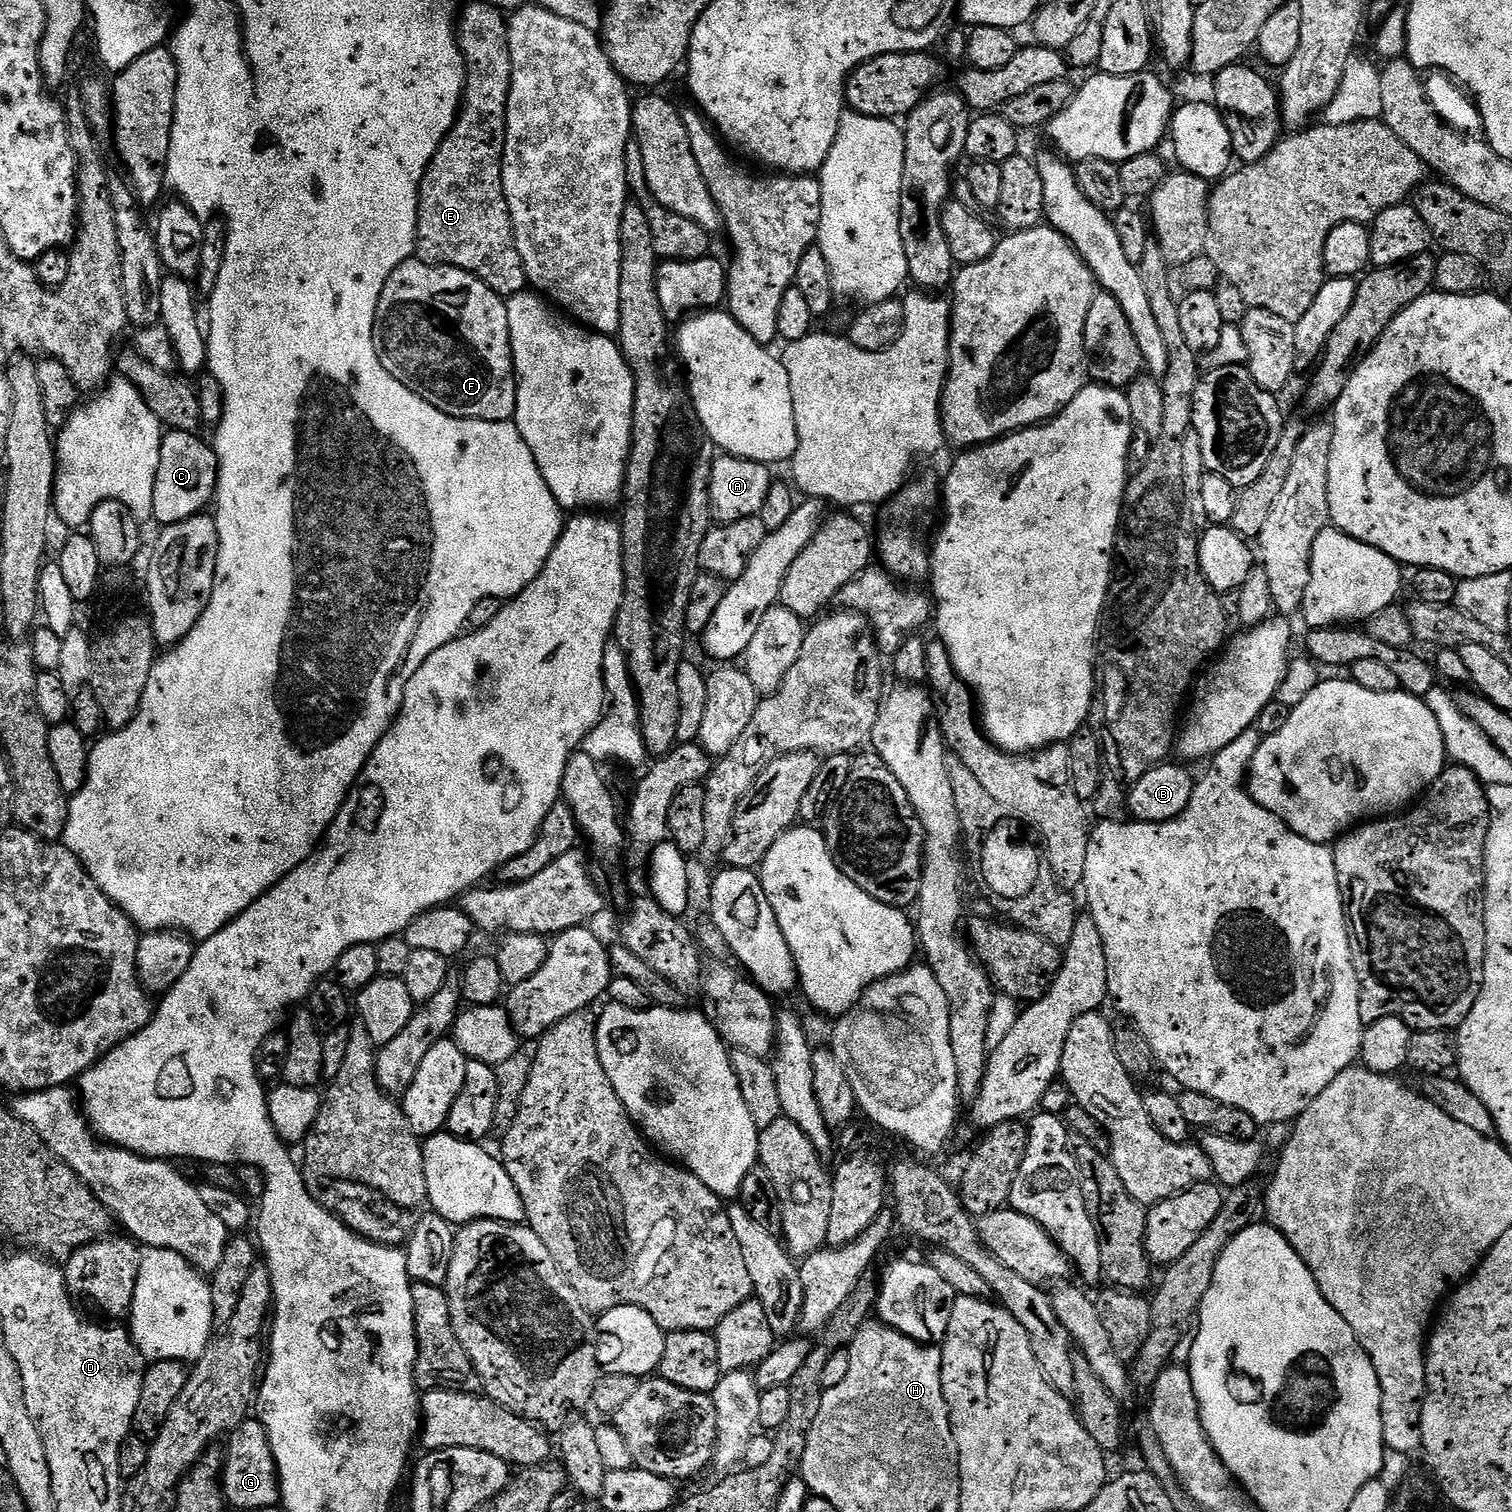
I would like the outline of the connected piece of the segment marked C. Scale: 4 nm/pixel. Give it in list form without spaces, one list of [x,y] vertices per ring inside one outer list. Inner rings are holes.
[[[168,430],[163,433],[156,481],[154,482],[154,502],[152,520],[160,526],[182,522],[191,516],[201,515],[204,508],[213,503],[216,494],[216,479],[220,464],[216,460],[216,449],[195,432]]]

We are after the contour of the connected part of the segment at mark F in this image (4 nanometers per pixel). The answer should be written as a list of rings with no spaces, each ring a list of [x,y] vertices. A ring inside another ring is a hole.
[[[419,258],[402,262],[402,266],[398,266],[394,274],[390,274],[376,307],[376,321],[372,337],[374,338],[374,350],[378,354],[378,362],[382,362],[382,366],[386,366],[390,375],[398,378],[398,382],[402,382],[402,386],[414,390],[414,394],[418,394],[423,400],[430,402],[430,406],[442,410],[447,416],[456,416],[459,420],[511,421],[515,414],[516,404],[516,370],[515,362],[512,360],[510,323],[507,318],[505,301],[505,297],[490,290],[486,282],[482,282],[477,276],[461,268],[437,266]]]

